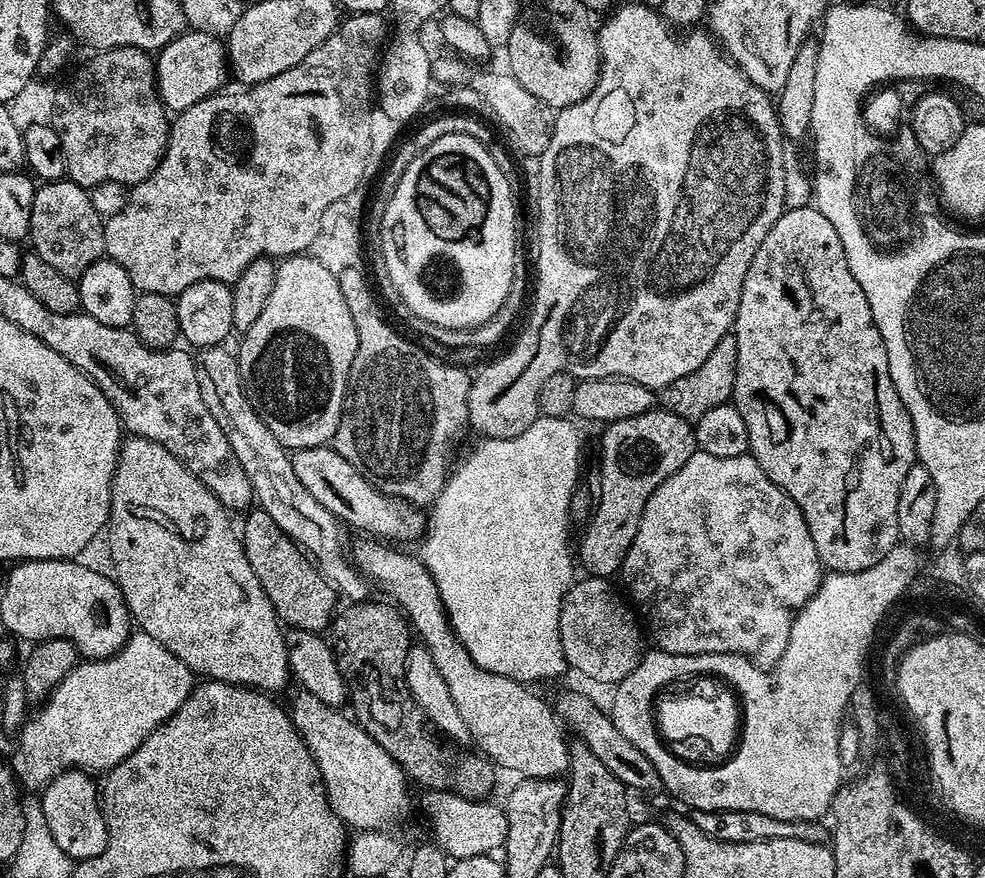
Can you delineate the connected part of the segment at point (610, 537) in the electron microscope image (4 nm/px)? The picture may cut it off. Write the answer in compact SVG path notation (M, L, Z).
M654 406L649 412L634 414L634 418L616 420L603 431L600 436L600 493L594 496L588 525L580 536L578 564L589 576L612 578L619 573L626 550L630 550L634 534L638 534L642 510L646 510L650 494L654 494L670 474L682 470L686 458L698 449L693 425L664 406Z

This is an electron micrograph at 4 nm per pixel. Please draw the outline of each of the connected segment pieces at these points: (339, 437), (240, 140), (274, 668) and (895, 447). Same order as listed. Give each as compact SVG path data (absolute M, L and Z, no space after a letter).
M363 267L342 269L338 272L340 281L340 290L342 298L346 300L346 307L350 310L350 318L354 318L354 326L358 330L358 354L354 354L354 366L350 366L348 375L348 389L344 395L344 409L338 422L338 430L332 436L331 447L335 448L346 462L350 462L363 476L367 476L376 488L387 492L389 496L397 496L400 500L406 500L409 504L417 506L431 505L436 499L436 495L444 489L444 482L450 475L450 464L448 468L448 459L452 456L452 447L456 444L456 439L468 428L468 399L470 398L470 386L472 385L472 376L464 368L459 368L456 364L447 364L444 360L439 360L427 347L421 346L417 341L409 338L407 335L395 332L390 325L384 321L386 315L381 301L372 293L372 288L368 285L368 280L364 277Z
M357 12L349 15L341 19L336 32L330 34L330 38L326 38L326 42L322 42L318 50L310 50L310 54L306 54L306 58L302 58L298 66L282 74L274 74L274 78L266 82L241 87L241 92L218 91L194 102L194 106L175 113L168 129L168 145L164 157L158 162L154 174L150 174L150 178L146 178L141 184L131 185L125 208L107 217L104 222L104 251L107 259L118 262L118 266L122 266L126 274L130 274L130 282L136 287L137 293L149 292L175 298L182 290L186 290L186 286L194 286L194 282L203 280L217 280L231 286L236 283L242 270L259 256L287 258L304 254L319 241L319 227L326 208L335 199L345 198L356 190L364 178L360 167L368 148L369 119L374 107L374 73L378 68L382 45L390 32L389 21L384 21L384 18L379 12Z
M129 435L121 443L116 473L112 479L112 509L108 515L106 537L108 536L108 552L112 555L113 570L111 569L111 571L114 573L116 585L124 596L128 614L132 617L135 627L141 632L150 634L150 638L154 638L154 642L166 646L166 650L170 650L170 654L174 654L174 658L182 658L182 662L186 662L186 666L197 677L247 686L265 694L276 694L279 688L287 686L288 680L290 684L286 632L270 598L266 598L266 590L262 590L262 582L258 582L258 578L246 558L244 541L237 525L236 528L232 525L231 518L233 519L229 509L224 507L224 503L182 461L174 458L174 454L170 454L170 450L166 450L166 446L158 446L158 442L150 442L146 438L133 435Z
M789 207L778 218L778 222L770 226L770 234L766 234L762 246L758 246L758 254L754 254L750 270L746 270L746 282L742 282L742 298L738 302L734 335L738 342L738 370L732 394L738 414L742 414L742 419L746 421L750 455L756 459L758 466L762 466L770 482L777 484L802 510L806 526L810 530L810 538L814 538L814 550L818 550L821 565L828 572L857 572L874 566L874 562L882 562L882 558L886 558L886 554L890 554L890 550L901 543L898 530L898 490L906 479L910 466L917 463L916 435L910 422L910 414L902 398L898 398L898 390L890 378L886 346L882 342L882 334L878 334L870 302L866 302L866 294L862 286L858 286L858 278L850 274L850 262L846 262L842 238L838 238L834 226L830 226L830 221L816 207Z

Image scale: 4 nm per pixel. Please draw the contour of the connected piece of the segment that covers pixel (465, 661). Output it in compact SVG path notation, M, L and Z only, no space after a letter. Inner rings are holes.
M360 538L356 545L351 545L350 556L361 576L367 578L375 587L380 587L386 592L395 607L406 617L409 625L415 630L423 645L428 648L438 671L442 674L443 681L450 688L450 695L462 714L472 735L472 743L483 755L492 761L493 765L505 768L508 772L517 772L517 777L530 780L551 780L560 778L568 771L568 750L570 740L566 735L565 725L552 708L529 685L519 684L516 680L502 678L502 674L490 674L490 670L482 670L470 658L466 646L457 638L448 615L444 609L442 598L438 594L438 586L434 578L426 570L424 563L415 555L407 556L407 551L393 546L388 542L377 542L372 538Z

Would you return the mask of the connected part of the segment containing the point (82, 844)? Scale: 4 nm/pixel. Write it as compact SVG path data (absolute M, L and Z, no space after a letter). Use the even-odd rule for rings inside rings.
M69 770L61 772L59 776L55 776L39 793L39 815L43 816L44 824L50 826L52 840L58 842L58 846L62 846L62 850L66 850L66 854L74 862L98 858L98 854L102 854L102 850L106 850L108 845L108 827L104 821L102 800L98 795L97 781L95 784L92 780L95 779L83 770Z

